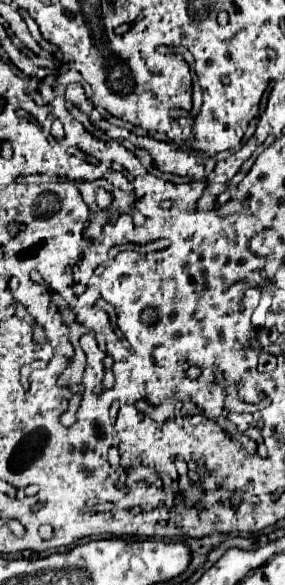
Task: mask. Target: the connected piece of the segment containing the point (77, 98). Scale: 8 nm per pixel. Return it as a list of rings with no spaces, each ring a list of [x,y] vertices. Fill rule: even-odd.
[[[80,83],[69,84],[65,90],[65,98],[86,114],[86,95]]]

